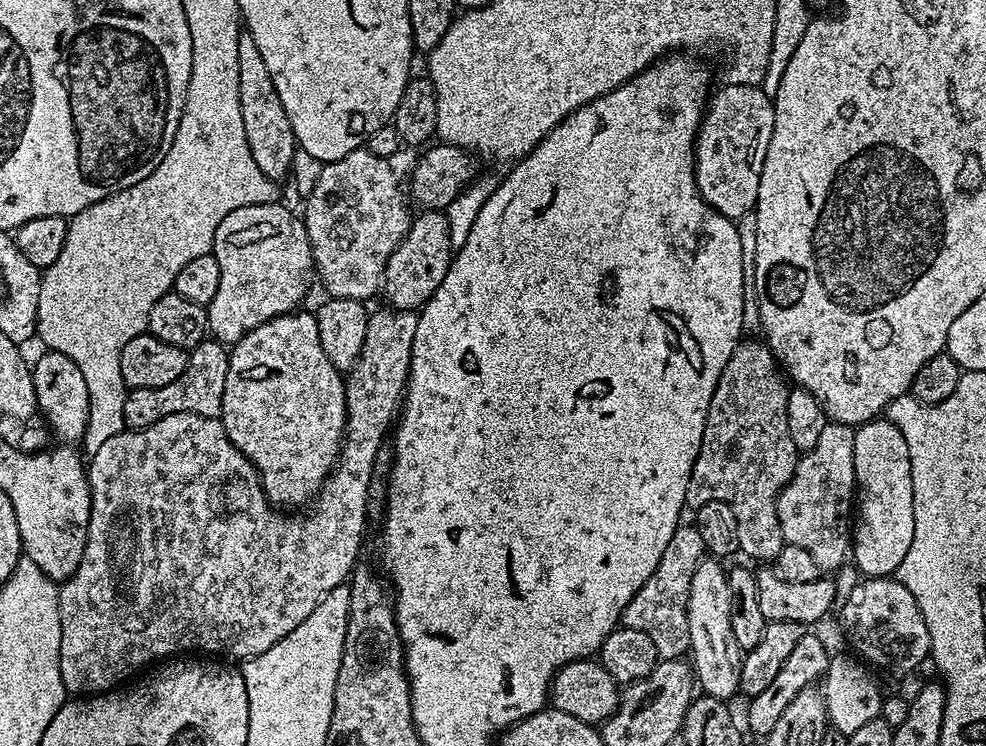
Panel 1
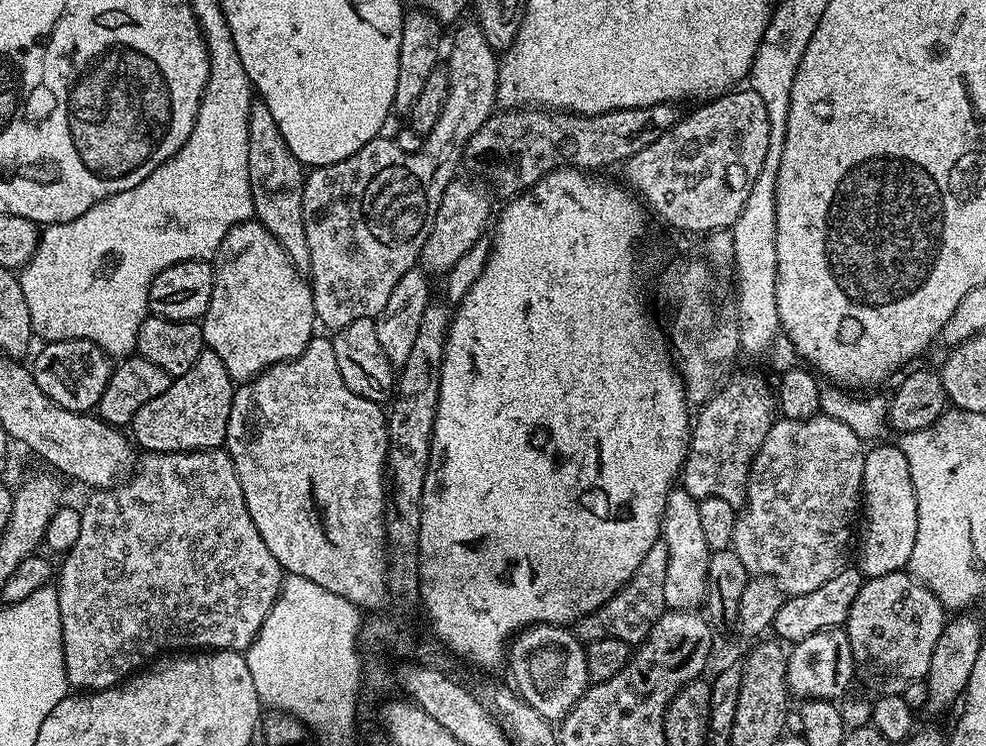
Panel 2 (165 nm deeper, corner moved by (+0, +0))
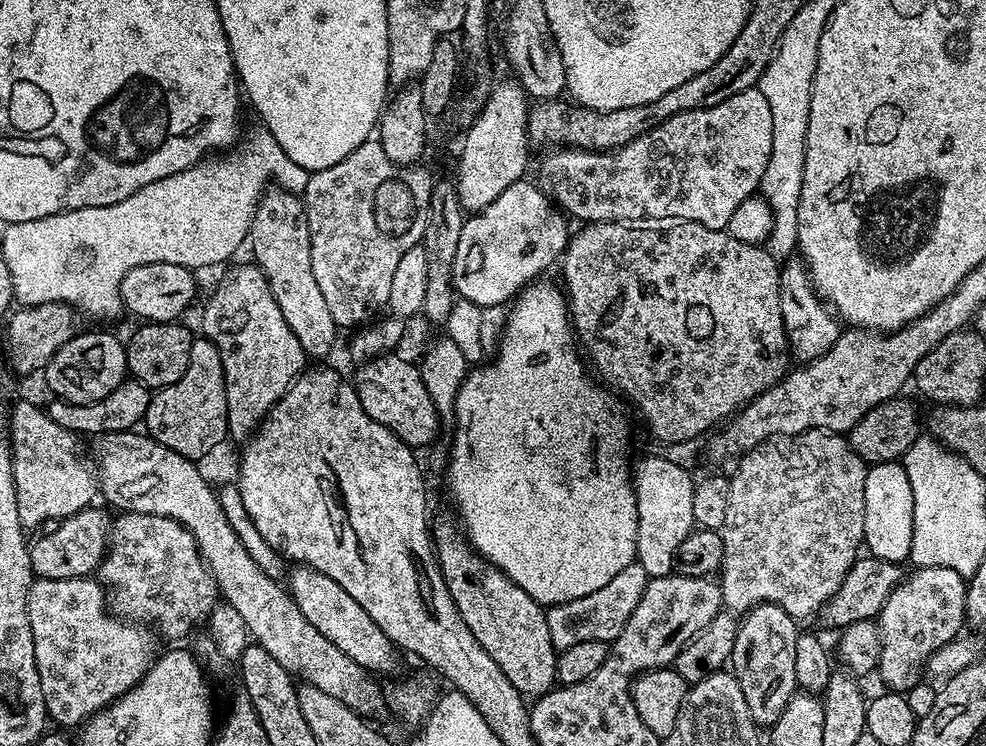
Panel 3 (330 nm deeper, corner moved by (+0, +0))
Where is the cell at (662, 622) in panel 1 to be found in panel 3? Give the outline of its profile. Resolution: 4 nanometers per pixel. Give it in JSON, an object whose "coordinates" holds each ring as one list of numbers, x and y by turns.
{"coordinates":[[634,562,622,570,622,574,614,574,602,590,594,594,586,594,586,598,574,598,569,604,553,604,547,609,550,640,554,642,557,653,570,650,577,642,594,642,602,640,611,642,622,634,626,622,630,622,630,614,642,602,642,594,646,590,650,577,642,570,639,562]]}

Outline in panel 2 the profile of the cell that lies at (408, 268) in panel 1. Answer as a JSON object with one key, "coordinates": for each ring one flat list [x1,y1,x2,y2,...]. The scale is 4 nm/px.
{"coordinates":[[454,178,446,186,442,202,438,206,438,214,434,218,434,226,430,230,430,238,426,238,426,242,420,248,419,263,432,274,446,274,458,258,470,250,480,236,485,235,484,227,487,226,488,215,492,212,492,204,488,201,489,189,460,179]]}

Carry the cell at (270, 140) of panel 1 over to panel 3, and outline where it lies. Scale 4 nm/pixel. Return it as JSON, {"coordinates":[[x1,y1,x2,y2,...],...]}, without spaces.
{"coordinates":[[279,186,265,191,256,207,248,240,250,248,252,244,251,259,262,270,270,286,270,294,274,294,278,310,282,310,286,326,294,330,294,338,298,338,305,357,326,355,336,344,338,329,314,278,314,266,310,262,308,215,304,213,303,199]]}

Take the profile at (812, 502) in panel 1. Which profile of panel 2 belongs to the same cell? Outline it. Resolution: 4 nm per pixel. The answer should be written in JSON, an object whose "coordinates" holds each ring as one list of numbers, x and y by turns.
{"coordinates":[[817,414,806,418,805,420,785,420,777,419,773,423,771,430,766,434,761,448,757,451,756,456,749,466,748,478,748,496,745,498,743,507,739,509,736,525,734,526,734,538,732,539,732,549,742,558,742,566,746,566,749,577,769,576,772,580,778,582,778,586,784,592,785,597,797,596,798,594,810,594,810,590,818,590,834,574,838,574,840,569,845,567,848,556,848,543,853,543,854,532,852,536,852,523,858,520,858,505,862,500,862,489,864,487,864,454,866,444,863,444,861,433,850,430,842,422,834,418]]}

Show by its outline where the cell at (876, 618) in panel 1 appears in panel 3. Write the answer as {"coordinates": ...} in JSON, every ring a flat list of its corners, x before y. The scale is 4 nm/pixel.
{"coordinates":[[945,567,919,568,913,573,901,579,876,619,880,636,878,676,887,689,901,694,919,683,931,654,959,637,966,624,965,577]]}

